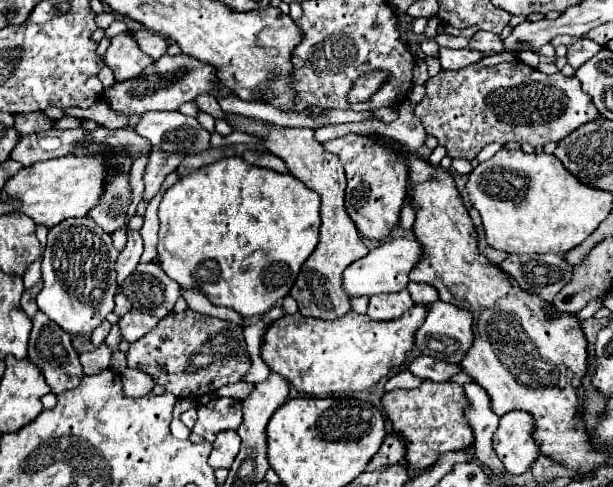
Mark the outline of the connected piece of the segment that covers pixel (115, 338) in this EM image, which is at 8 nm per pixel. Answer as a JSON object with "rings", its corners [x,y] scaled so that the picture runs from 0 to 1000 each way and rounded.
{"rings":[[[184,665],[175,694],[171,696],[173,706],[188,723],[192,721],[192,710],[199,698],[194,667]]]}

